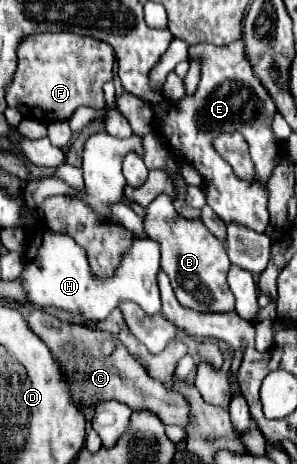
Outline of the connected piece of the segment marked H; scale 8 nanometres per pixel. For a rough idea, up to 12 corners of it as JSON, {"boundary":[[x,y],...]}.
{"boundary":[[33,229],[19,275],[27,301],[99,323],[117,299],[161,309],[153,239],[91,273],[65,233]]}

